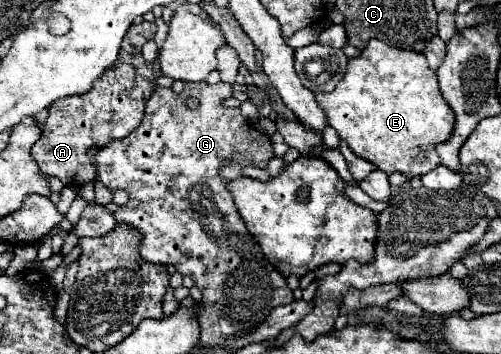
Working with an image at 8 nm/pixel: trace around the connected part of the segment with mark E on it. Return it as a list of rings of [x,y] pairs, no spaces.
[[[380,40],[368,42],[368,46],[358,56],[350,58],[346,76],[340,80],[340,84],[328,94],[316,94],[316,100],[326,112],[330,126],[350,146],[350,150],[356,156],[372,162],[378,170],[384,170],[386,174],[404,172],[412,178],[430,172],[434,166],[440,164],[434,146],[438,142],[444,142],[454,128],[454,112],[446,106],[446,100],[438,90],[436,74],[428,68],[424,54],[398,50],[386,46]]]

